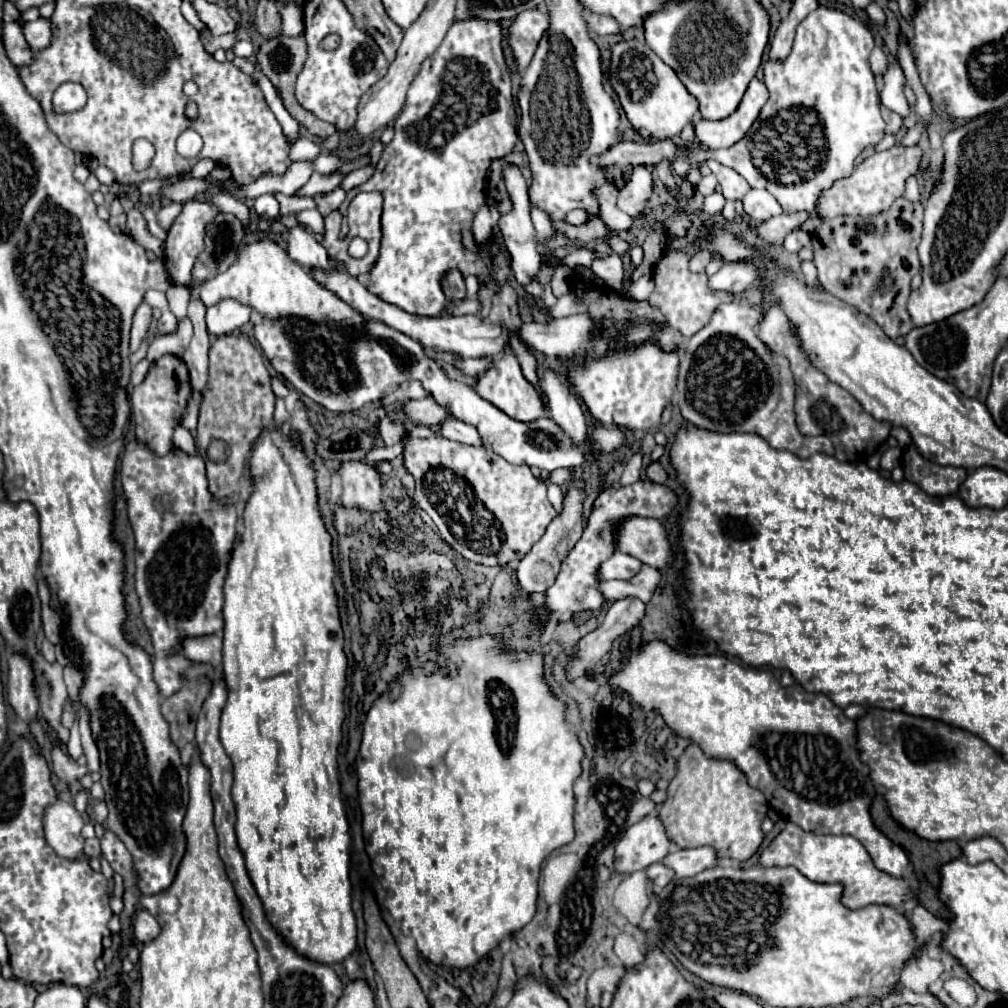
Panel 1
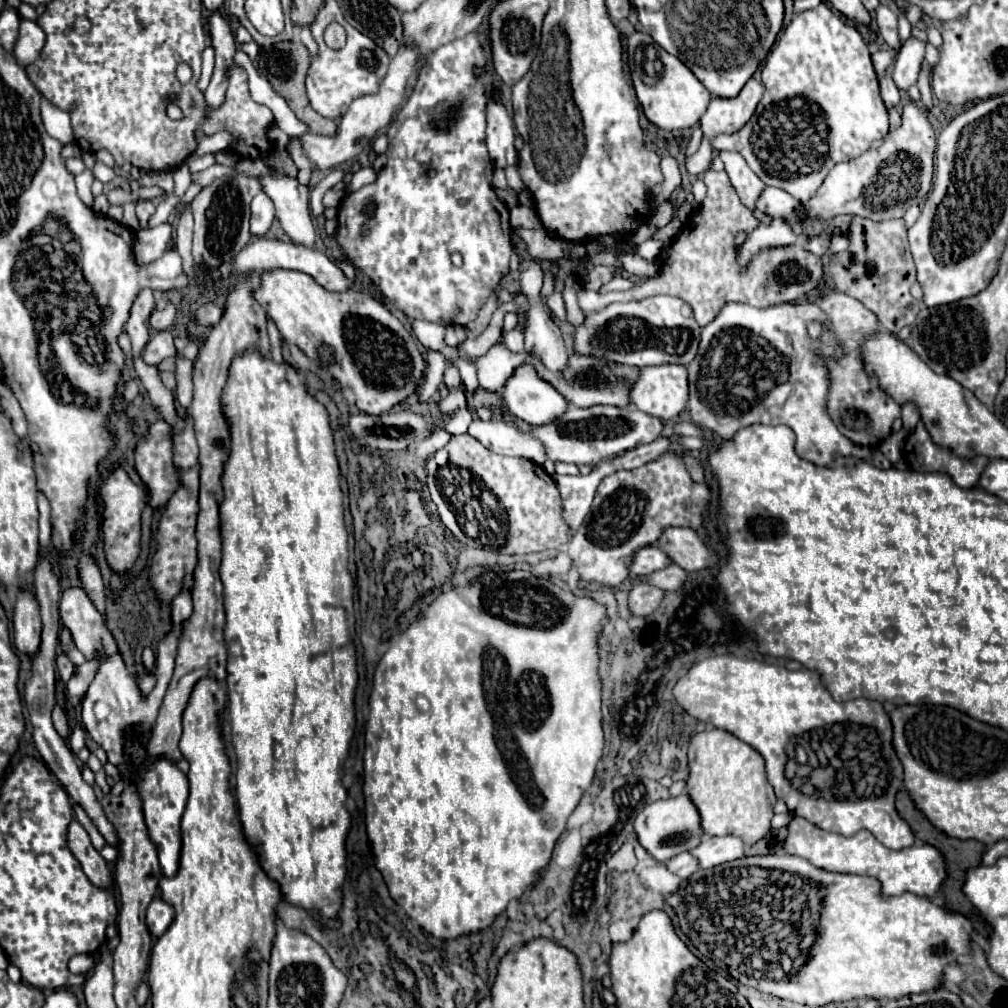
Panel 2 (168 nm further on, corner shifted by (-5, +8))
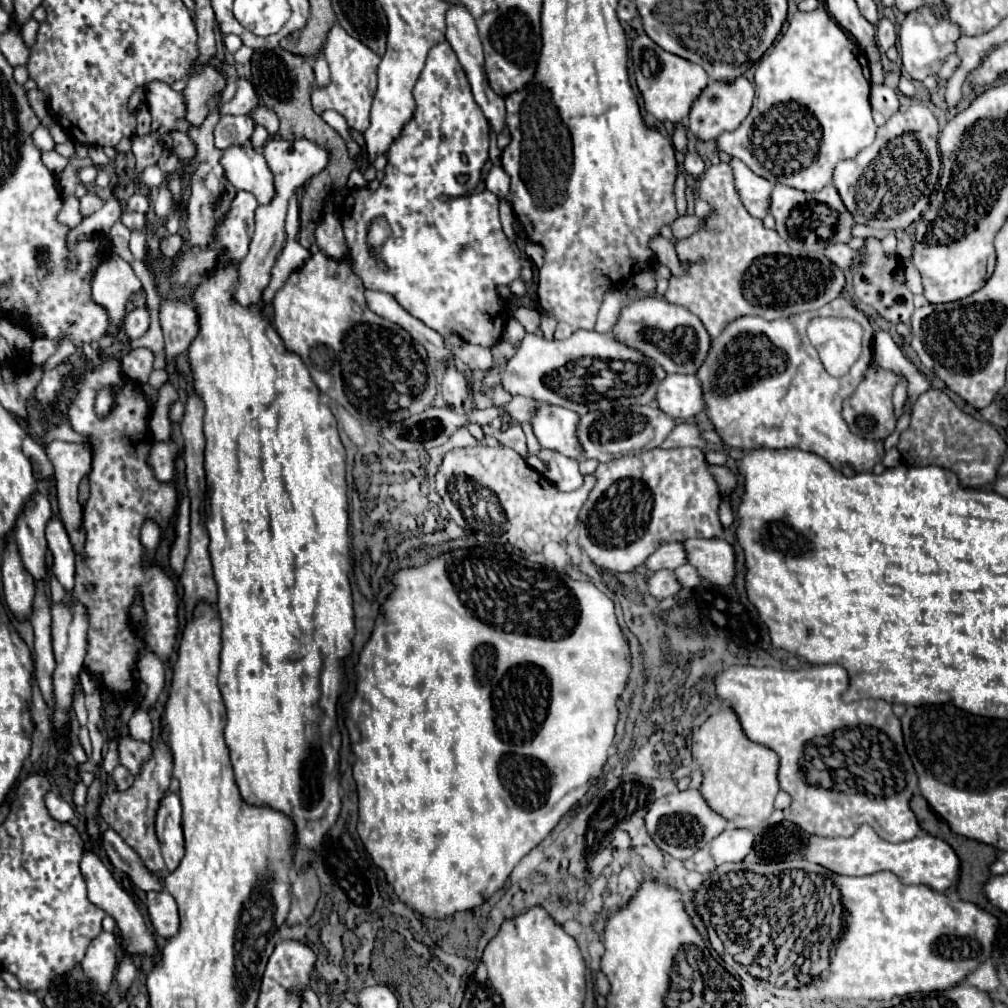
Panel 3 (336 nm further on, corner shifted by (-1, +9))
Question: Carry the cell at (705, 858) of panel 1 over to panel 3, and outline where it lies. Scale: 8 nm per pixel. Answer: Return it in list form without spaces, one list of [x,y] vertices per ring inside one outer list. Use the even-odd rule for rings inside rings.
[[[727,828],[719,838],[711,842],[711,854],[715,864],[721,866],[725,862],[741,862],[753,848],[753,832],[745,828]]]

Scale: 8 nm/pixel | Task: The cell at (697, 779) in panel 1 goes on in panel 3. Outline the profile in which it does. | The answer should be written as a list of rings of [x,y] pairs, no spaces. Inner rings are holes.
[[[723,704],[723,708],[709,716],[693,734],[693,758],[703,770],[705,780],[701,784],[701,794],[709,806],[739,828],[749,828],[755,835],[765,832],[773,812],[773,800],[779,792],[779,756],[771,748],[745,736],[741,722],[729,704]]]

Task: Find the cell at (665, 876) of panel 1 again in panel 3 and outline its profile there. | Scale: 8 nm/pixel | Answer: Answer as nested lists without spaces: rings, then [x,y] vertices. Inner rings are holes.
[[[703,848],[703,850],[699,850],[693,858],[685,860],[685,868],[695,870],[695,872],[705,872],[705,874],[707,874],[707,872],[711,872],[711,870],[715,868],[715,862],[713,862],[709,850]]]

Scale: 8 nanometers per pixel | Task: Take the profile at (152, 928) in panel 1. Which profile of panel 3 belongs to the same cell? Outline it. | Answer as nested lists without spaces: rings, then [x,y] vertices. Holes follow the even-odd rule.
[[[147,892],[147,912],[153,928],[163,938],[173,938],[179,932],[177,904],[169,892]]]

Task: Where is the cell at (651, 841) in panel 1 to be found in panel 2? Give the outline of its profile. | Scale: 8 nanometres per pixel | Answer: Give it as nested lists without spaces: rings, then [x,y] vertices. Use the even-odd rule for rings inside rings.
[[[685,793],[647,805],[633,819],[633,829],[641,847],[657,861],[667,861],[677,853],[689,851],[691,847],[699,845],[703,837],[703,831],[699,831],[699,813],[695,811],[695,805],[691,803],[691,799],[687,799]]]

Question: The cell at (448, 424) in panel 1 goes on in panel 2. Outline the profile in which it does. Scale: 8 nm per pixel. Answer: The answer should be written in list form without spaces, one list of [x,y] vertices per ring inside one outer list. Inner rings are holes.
[[[473,419],[467,433],[473,435],[477,441],[481,441],[487,449],[501,453],[501,455],[525,457],[537,465],[543,465],[547,459],[543,445],[537,439],[533,439],[531,435],[519,431],[517,427],[505,421]]]

